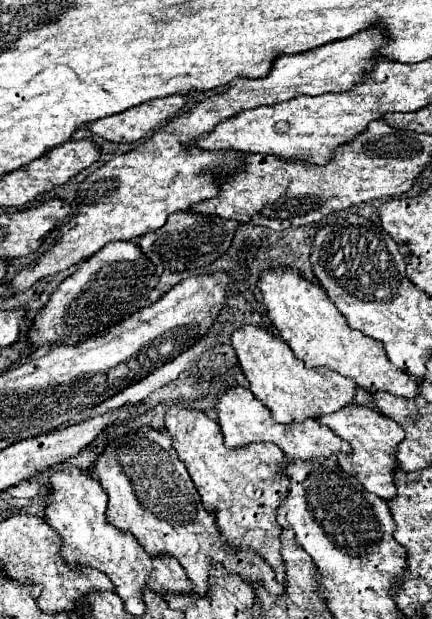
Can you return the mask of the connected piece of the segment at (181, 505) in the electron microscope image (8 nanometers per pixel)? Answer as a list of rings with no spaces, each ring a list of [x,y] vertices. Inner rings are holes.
[[[144,425],[110,441],[104,453],[98,455],[92,473],[108,493],[108,521],[120,531],[132,533],[150,557],[174,557],[186,569],[198,595],[208,595],[212,563],[220,563],[226,571],[240,575],[248,585],[262,585],[274,597],[284,593],[286,587],[274,581],[274,571],[264,559],[250,551],[236,555],[228,547],[226,539],[216,529],[214,515],[204,509],[200,495],[166,433]]]

